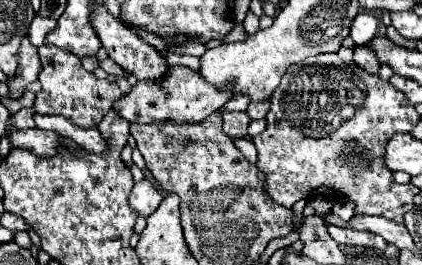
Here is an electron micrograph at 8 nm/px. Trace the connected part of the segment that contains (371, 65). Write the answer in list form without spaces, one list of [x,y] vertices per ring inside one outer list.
[[[355,46],[355,54],[353,54],[353,62],[361,68],[361,70],[365,70],[365,72],[369,72],[369,74],[377,74],[379,72],[379,62],[377,62],[377,58],[373,58],[373,50],[365,50],[363,46]]]

